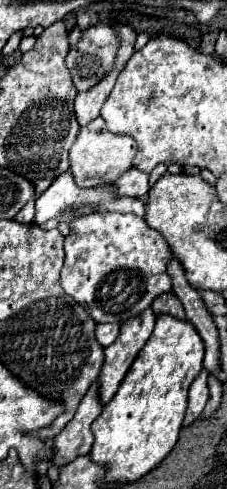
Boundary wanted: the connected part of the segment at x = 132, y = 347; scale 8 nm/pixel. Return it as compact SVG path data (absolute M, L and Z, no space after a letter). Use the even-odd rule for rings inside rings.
M151 307L121 323L119 337L115 339L113 345L105 349L105 363L99 373L99 397L103 405L115 395L133 359L151 337L153 325L155 325L155 313Z

